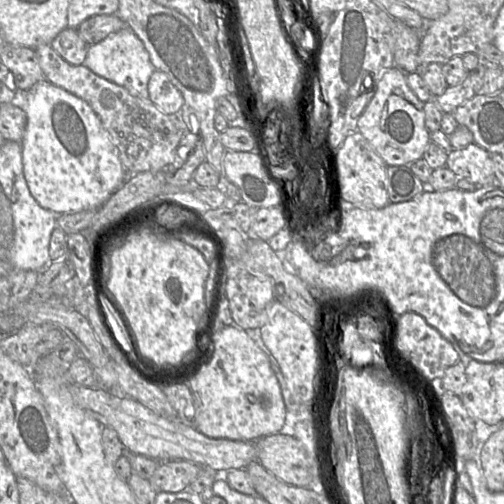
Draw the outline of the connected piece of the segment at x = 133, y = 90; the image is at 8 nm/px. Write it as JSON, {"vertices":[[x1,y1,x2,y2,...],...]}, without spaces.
{"vertices":[[129,27,110,34,97,44,89,45,83,65,96,75,124,87,132,95,149,98,148,81,156,69,144,44]]}

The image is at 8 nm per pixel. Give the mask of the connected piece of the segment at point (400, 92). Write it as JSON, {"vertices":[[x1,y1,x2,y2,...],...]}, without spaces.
{"vertices":[[397,67,383,71,375,94,357,123,357,130,387,166,406,166,421,159,431,142,425,126,424,103,409,88,406,75]]}

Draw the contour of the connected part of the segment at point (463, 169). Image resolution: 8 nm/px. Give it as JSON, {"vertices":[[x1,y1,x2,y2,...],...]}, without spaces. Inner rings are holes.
{"vertices":[[476,143,450,151,446,167,453,171,458,178,465,178,477,186,495,183,491,154]]}

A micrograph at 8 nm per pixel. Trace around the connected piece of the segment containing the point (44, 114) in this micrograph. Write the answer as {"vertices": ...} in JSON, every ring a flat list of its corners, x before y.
{"vertices":[[47,80,24,92,23,110,27,115,27,125,20,145,23,176,30,194,41,207,56,215,98,209,128,175,100,119,87,102]]}

